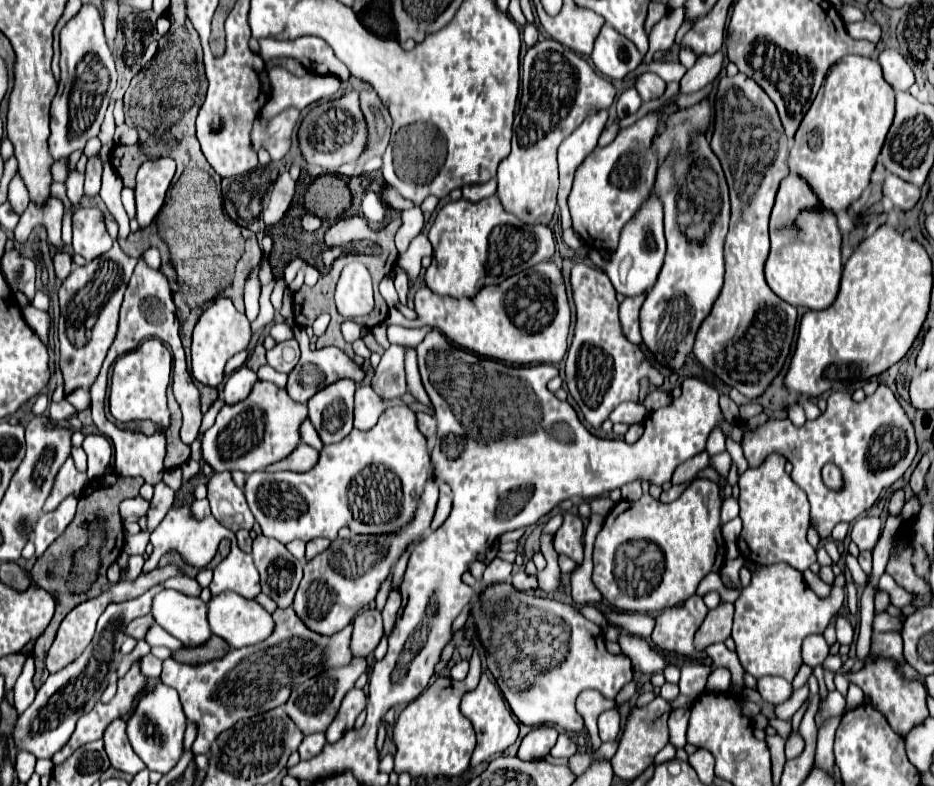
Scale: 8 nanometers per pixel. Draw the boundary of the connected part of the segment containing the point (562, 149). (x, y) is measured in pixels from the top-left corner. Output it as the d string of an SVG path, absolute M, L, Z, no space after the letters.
M599 111L589 115L585 123L581 123L569 137L563 139L557 151L559 161L559 209L560 222L563 229L572 226L571 215L567 205L567 195L571 191L575 169L583 163L583 159L597 147L597 139L607 125L607 111Z

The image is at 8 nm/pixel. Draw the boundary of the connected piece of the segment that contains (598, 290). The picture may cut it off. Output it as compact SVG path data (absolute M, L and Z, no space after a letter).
M585 263L575 265L571 271L571 285L577 305L577 323L573 343L565 357L565 381L585 419L595 429L599 429L619 403L639 401L639 381L643 377L647 377L651 383L663 383L663 375L647 361L643 349L639 345L633 345L623 335L621 321L617 315L617 293L609 283L609 277L601 269L589 267Z

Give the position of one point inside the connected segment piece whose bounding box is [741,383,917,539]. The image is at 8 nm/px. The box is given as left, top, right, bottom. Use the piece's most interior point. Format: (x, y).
(846, 433)

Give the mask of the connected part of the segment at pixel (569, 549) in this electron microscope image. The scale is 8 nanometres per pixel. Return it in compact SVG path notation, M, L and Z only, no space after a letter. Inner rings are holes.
M567 513L563 525L555 533L555 551L571 557L575 563L583 559L583 523L577 515Z

